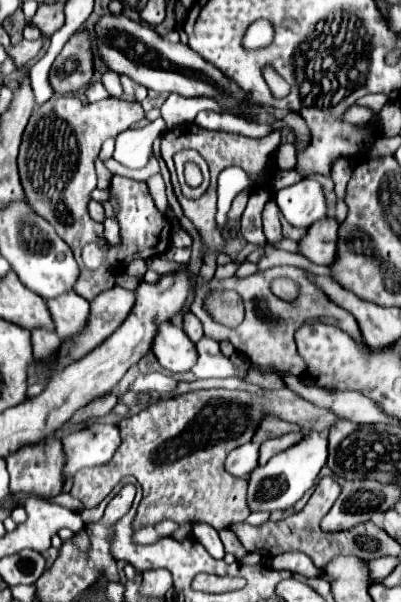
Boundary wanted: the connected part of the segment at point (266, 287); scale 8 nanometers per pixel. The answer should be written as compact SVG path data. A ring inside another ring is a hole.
M281 266L281 268L271 268L271 270L259 270L251 276L245 278L211 278L203 284L199 284L193 292L193 302L191 302L191 312L201 320L205 336L213 338L213 340L229 340L235 350L243 352L253 364L265 368L265 366L275 366L277 370L289 372L293 376L301 376L305 372L305 362L301 362L301 356L297 354L295 348L295 340L293 334L297 332L297 328L301 328L303 324L313 324L313 322L325 322L325 324L333 324L339 326L341 330L349 332L353 338L361 338L361 332L357 330L357 320L347 314L347 310L341 310L339 306L335 306L333 302L329 302L329 298L325 298L325 294L321 294L321 290L317 290L317 286L313 286L305 272L301 268L295 266ZM277 278L291 278L297 286L299 286L299 296L293 302L285 302L281 298L277 298L271 292L271 284ZM213 288L221 288L221 290L235 290L241 294L243 304L245 304L245 320L237 326L237 328L223 328L221 324L213 322L205 308L203 308L203 300L209 294L209 290Z

